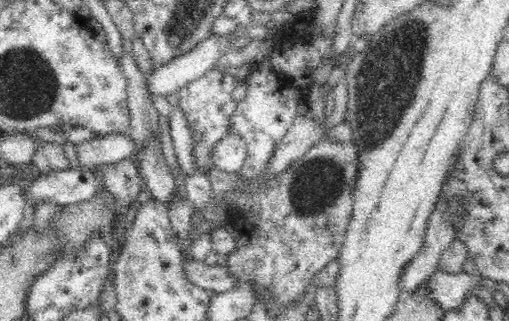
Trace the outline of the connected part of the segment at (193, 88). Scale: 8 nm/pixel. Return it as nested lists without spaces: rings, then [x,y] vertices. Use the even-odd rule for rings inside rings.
[[[217,68],[210,69],[199,79],[195,79],[179,90],[179,109],[185,112],[189,126],[193,130],[193,154],[199,171],[207,171],[214,168],[211,155],[215,146],[223,139],[229,129],[229,121],[236,109],[236,101],[233,99],[233,91],[240,82],[230,74],[222,73]]]

